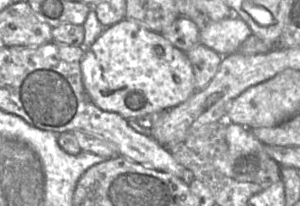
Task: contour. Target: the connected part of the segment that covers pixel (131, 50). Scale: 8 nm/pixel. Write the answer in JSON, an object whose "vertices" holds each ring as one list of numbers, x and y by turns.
{"vertices":[[127,17,106,27,85,51,81,72,84,88,92,102,101,110,118,113,125,119,169,110,197,91,193,68,186,53,173,46,161,33]]}

